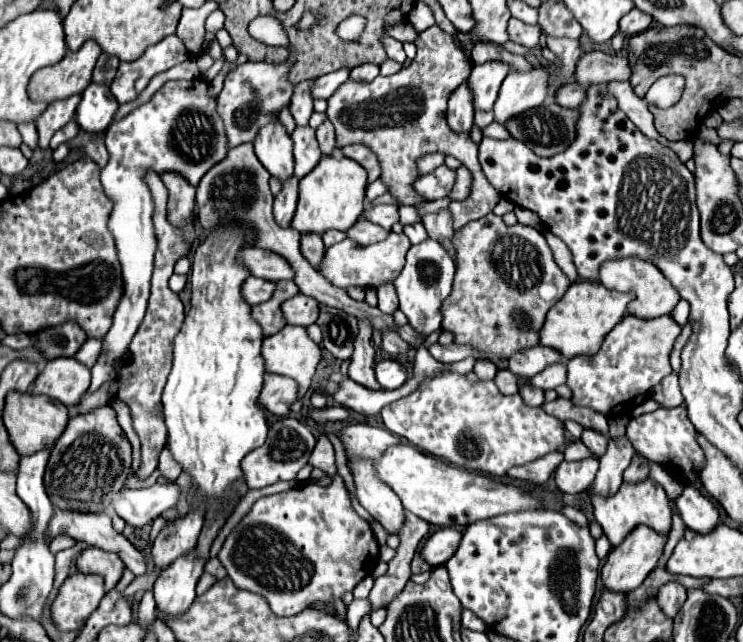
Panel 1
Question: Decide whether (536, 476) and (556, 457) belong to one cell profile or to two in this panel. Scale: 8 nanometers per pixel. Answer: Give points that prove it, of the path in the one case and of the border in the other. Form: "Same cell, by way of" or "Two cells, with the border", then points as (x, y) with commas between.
Same cell, by way of (545, 467)

